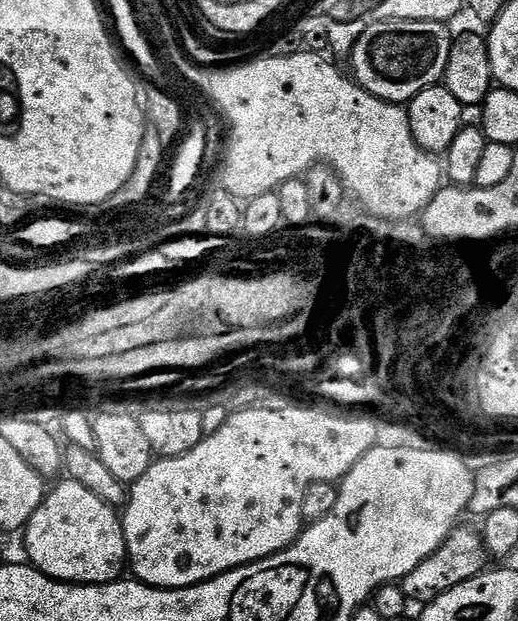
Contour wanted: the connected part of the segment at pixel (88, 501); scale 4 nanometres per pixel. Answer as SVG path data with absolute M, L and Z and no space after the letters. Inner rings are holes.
M64 479L56 484L60 483L47 490L38 511L34 511L22 530L24 549L29 557L27 560L52 580L66 581L70 585L109 585L112 581L121 580L123 573L120 572L123 569L125 572L128 560L121 514L113 506L102 503L98 495L86 491L82 483Z

